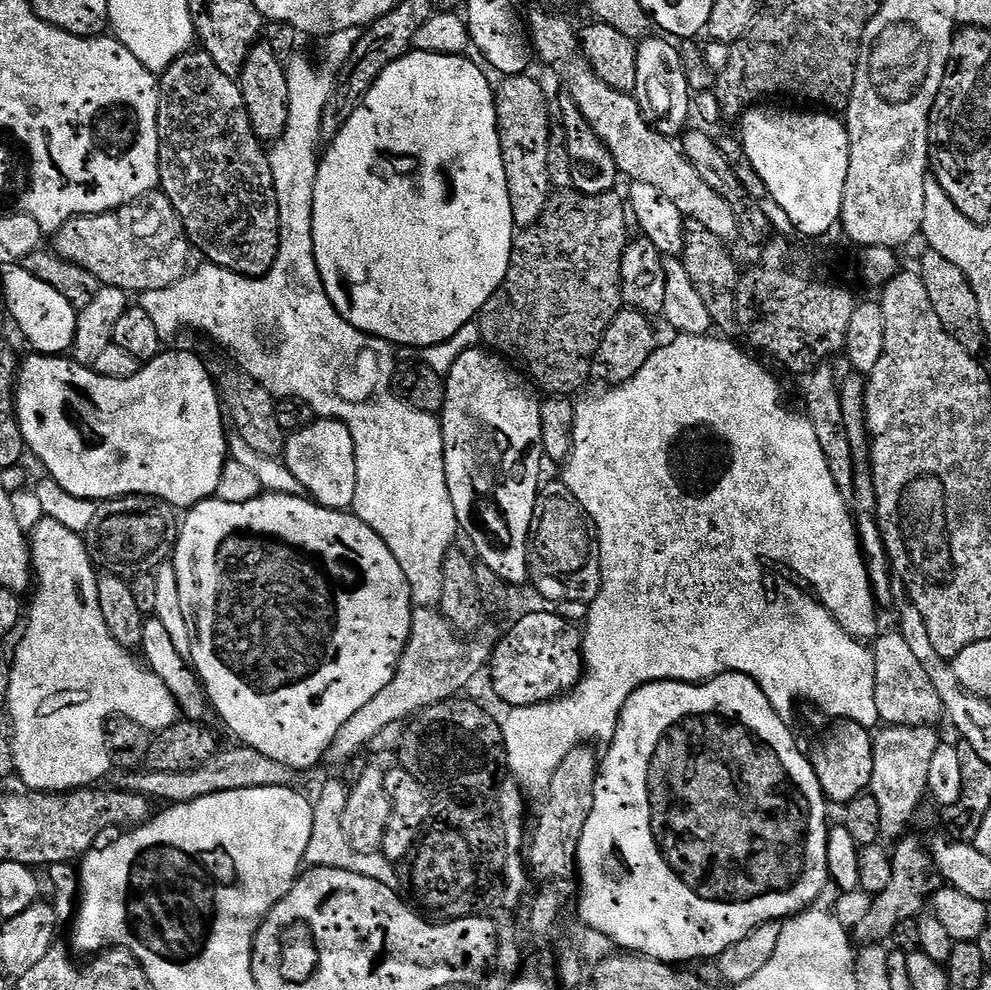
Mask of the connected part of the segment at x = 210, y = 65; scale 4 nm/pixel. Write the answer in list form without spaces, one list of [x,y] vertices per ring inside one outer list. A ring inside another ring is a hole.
[[[193,50],[178,59],[158,80],[158,166],[159,191],[170,198],[178,210],[189,245],[204,255],[209,264],[230,270],[239,276],[265,276],[274,266],[280,249],[278,194],[274,194],[274,174],[270,170],[265,145],[250,126],[246,102],[239,83],[214,66],[214,58],[202,50]]]

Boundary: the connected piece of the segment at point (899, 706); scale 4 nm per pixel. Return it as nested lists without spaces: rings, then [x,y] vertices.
[[[892,630],[892,632],[886,633],[885,636],[884,633],[877,635],[872,653],[874,654],[874,702],[878,702],[878,714],[881,721],[885,725],[894,728],[927,728],[929,726],[939,725],[939,720],[942,720],[944,716],[944,707],[938,698],[938,690],[934,690],[934,686],[930,683],[930,677],[926,674],[926,670],[922,670],[922,665],[918,662],[918,657],[911,652],[910,645],[906,643],[906,638],[902,638],[902,634],[898,630]]]

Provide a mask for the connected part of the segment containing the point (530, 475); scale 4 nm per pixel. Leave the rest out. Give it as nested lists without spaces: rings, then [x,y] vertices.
[[[477,346],[466,350],[454,362],[454,366],[449,370],[446,377],[448,389],[446,390],[446,402],[444,410],[439,417],[441,428],[444,430],[444,461],[446,462],[446,486],[450,486],[450,502],[454,502],[454,514],[461,533],[464,532],[472,539],[471,551],[478,557],[479,563],[485,564],[498,578],[502,578],[510,586],[516,584],[527,585],[530,580],[530,565],[528,553],[530,551],[530,537],[534,531],[534,521],[536,518],[536,501],[542,492],[540,484],[540,467],[546,464],[544,447],[542,446],[542,414],[540,406],[541,397],[534,391],[533,385],[509,361],[503,356],[483,347]]]

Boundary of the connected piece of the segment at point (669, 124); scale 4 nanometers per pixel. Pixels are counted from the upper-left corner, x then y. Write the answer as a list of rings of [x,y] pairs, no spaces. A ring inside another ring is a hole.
[[[652,34],[639,41],[636,53],[638,54],[638,82],[634,95],[644,111],[644,117],[664,136],[679,137],[685,131],[684,123],[688,120],[688,114],[690,118],[690,93],[686,74],[682,74],[679,47],[671,39]]]

